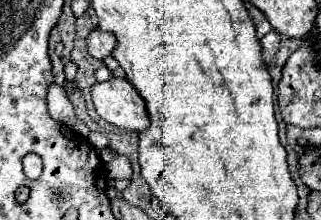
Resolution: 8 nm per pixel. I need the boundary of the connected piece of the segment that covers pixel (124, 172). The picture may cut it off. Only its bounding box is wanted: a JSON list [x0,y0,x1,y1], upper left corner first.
[107,157,133,179]

